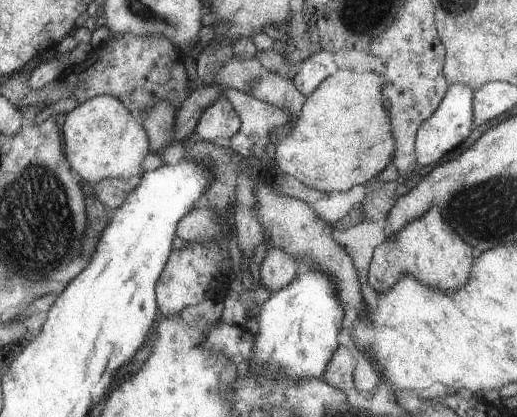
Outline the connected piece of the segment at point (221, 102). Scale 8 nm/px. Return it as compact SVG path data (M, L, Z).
M220 96L200 114L193 133L205 142L214 141L216 137L232 138L240 130L241 120L232 104Z

